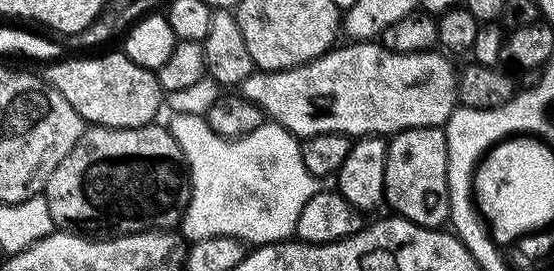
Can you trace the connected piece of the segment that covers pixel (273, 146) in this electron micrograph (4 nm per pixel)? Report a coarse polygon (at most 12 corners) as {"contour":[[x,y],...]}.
{"contour":[[276,123],[220,137],[167,128],[189,164],[179,233],[249,247],[290,240],[321,192]]}

